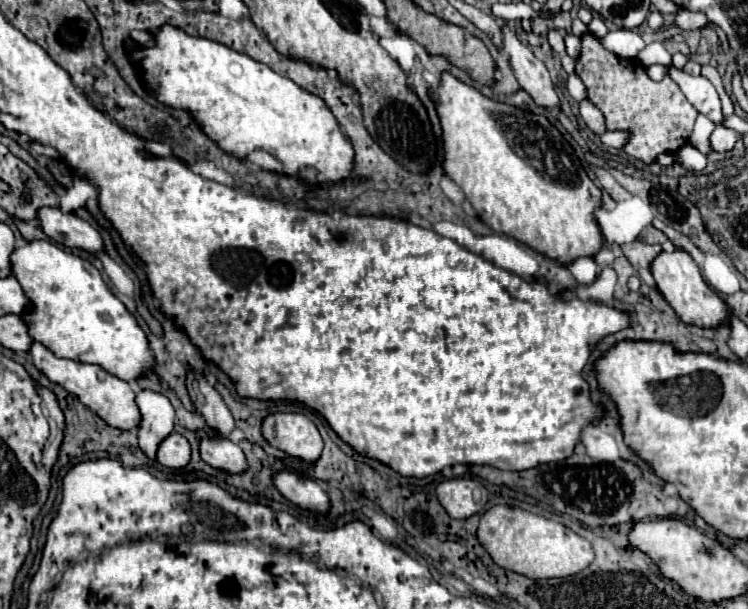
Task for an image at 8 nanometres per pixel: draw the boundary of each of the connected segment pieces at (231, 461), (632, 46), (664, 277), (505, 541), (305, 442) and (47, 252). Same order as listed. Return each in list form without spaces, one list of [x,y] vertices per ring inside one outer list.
[[[228,438],[216,440],[202,440],[200,442],[200,456],[212,468],[224,470],[228,474],[242,474],[248,470],[246,456],[238,444],[232,444]]]
[[[614,30],[600,38],[602,46],[620,58],[636,58],[638,52],[646,46],[642,36],[634,30]]]
[[[680,248],[674,250],[672,254],[662,252],[662,256],[658,256],[658,260],[654,260],[652,264],[652,276],[666,302],[674,308],[674,312],[684,324],[692,324],[698,328],[718,328],[730,322],[732,318],[730,306],[716,292],[712,292],[712,288],[704,282],[696,262],[688,252]]]
[[[502,504],[492,506],[480,518],[478,542],[500,568],[528,576],[532,580],[566,578],[582,572],[594,560],[590,542],[572,532],[570,528],[562,526],[560,522],[526,512],[522,508],[510,508]]]
[[[270,414],[262,432],[270,446],[304,462],[316,462],[324,448],[318,428],[304,414]]]
[[[32,240],[12,250],[10,264],[12,274],[32,304],[20,318],[28,326],[28,334],[52,354],[98,364],[126,382],[152,370],[154,356],[146,334],[128,314],[126,306],[110,292],[92,262],[64,252],[48,240]]]

